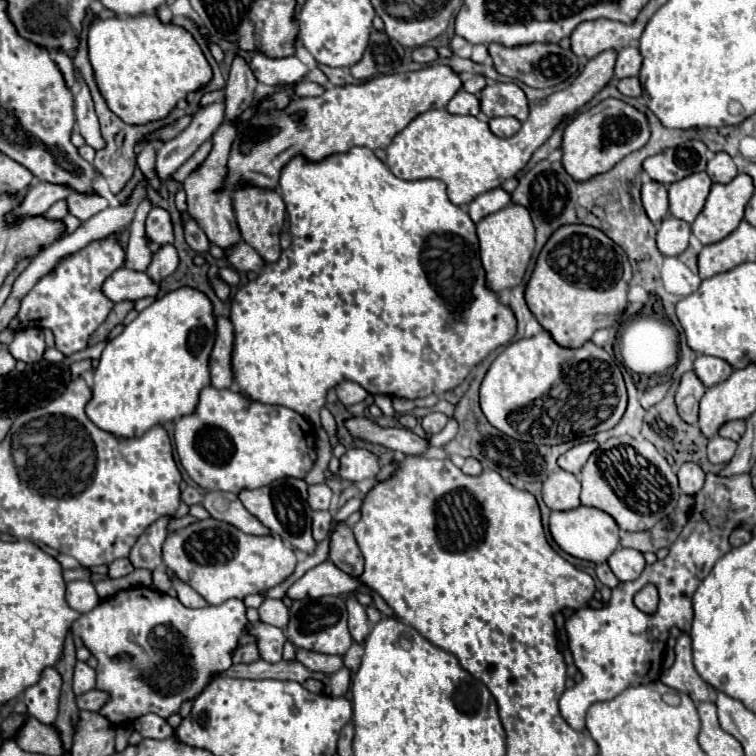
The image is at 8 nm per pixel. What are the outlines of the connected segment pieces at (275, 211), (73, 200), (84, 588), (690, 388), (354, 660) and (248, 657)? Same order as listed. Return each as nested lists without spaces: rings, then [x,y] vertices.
[[[235,188],[233,190],[233,206],[237,214],[237,224],[241,228],[243,240],[257,250],[257,254],[265,262],[277,262],[281,256],[279,246],[279,232],[285,220],[285,202],[273,190],[259,190],[259,188]]]
[[[71,192],[67,204],[69,204],[69,212],[79,220],[89,220],[91,216],[95,216],[97,212],[109,206],[109,202],[99,194],[79,194],[79,192]]]
[[[75,580],[67,584],[67,602],[73,610],[85,614],[89,610],[93,610],[101,598],[97,596],[95,588],[91,582],[83,582],[83,580]]]
[[[685,372],[681,376],[681,384],[675,396],[679,416],[687,424],[697,424],[697,412],[699,412],[699,400],[705,394],[705,384],[697,378],[695,372]]]
[[[353,642],[353,646],[347,650],[347,654],[343,656],[343,662],[345,666],[351,670],[351,672],[357,672],[359,664],[361,664],[361,656],[363,656],[363,646],[359,646],[357,642]]]
[[[251,642],[251,644],[245,644],[245,646],[239,646],[233,654],[231,654],[233,662],[239,664],[239,662],[255,662],[259,660],[259,652],[257,652],[257,646]]]

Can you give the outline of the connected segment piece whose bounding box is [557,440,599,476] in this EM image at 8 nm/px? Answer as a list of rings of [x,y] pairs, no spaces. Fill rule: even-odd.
[[[589,440],[589,442],[583,442],[583,444],[577,444],[577,446],[573,446],[569,452],[565,452],[563,456],[559,456],[559,460],[557,460],[557,464],[563,468],[563,470],[567,470],[567,472],[571,472],[571,474],[579,474],[581,472],[581,468],[583,468],[583,464],[587,462],[587,458],[597,450],[597,442],[593,442],[593,440]]]

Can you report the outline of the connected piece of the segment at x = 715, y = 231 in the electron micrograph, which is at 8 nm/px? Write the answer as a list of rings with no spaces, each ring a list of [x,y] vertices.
[[[737,174],[727,184],[713,184],[703,210],[691,224],[691,230],[701,244],[713,244],[733,232],[743,220],[743,210],[753,192],[753,180],[747,174]]]

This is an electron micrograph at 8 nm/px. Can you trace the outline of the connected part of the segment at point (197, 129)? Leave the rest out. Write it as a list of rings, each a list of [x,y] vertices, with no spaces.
[[[225,100],[213,102],[205,108],[201,108],[193,122],[173,140],[163,142],[157,148],[157,160],[155,160],[155,174],[159,180],[167,180],[185,160],[193,156],[193,152],[213,136],[213,132],[221,126],[225,120]]]

